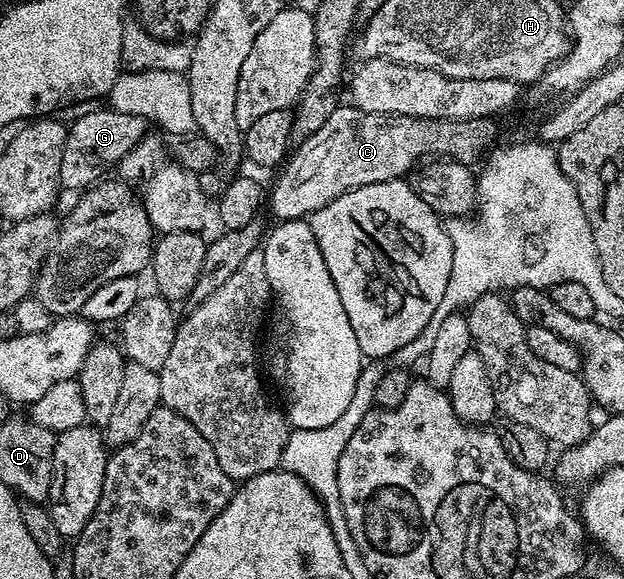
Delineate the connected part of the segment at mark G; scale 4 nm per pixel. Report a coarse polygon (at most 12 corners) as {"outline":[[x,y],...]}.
{"outline":[[110,108],[67,126],[59,185],[82,192],[149,122]]}

